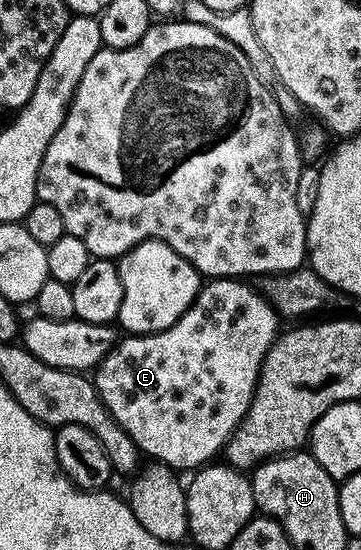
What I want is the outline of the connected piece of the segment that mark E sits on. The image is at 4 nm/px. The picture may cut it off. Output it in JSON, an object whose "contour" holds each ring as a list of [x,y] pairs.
{"contour":[[[240,278],[209,279],[198,291],[196,301],[186,309],[183,317],[179,317],[179,321],[175,321],[175,325],[171,325],[165,331],[157,331],[153,335],[118,338],[112,351],[102,360],[92,376],[91,382],[94,385],[95,393],[98,394],[99,401],[103,403],[104,409],[107,409],[107,413],[111,415],[116,425],[119,425],[124,433],[127,433],[127,437],[134,442],[137,448],[151,452],[158,463],[164,463],[165,466],[173,468],[174,472],[182,473],[181,471],[189,470],[192,472],[194,469],[200,469],[210,461],[216,460],[213,459],[216,455],[218,458],[224,452],[226,443],[229,442],[235,429],[243,421],[243,417],[251,405],[253,394],[257,388],[257,378],[261,376],[261,366],[265,364],[265,355],[278,337],[279,316],[276,308],[258,291],[256,286],[248,287],[245,283],[248,282],[242,281]]]}

